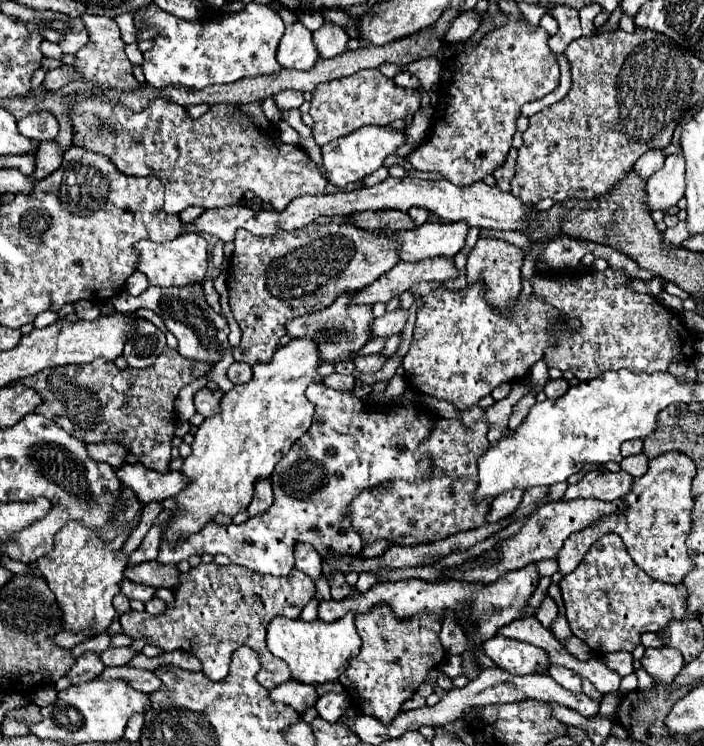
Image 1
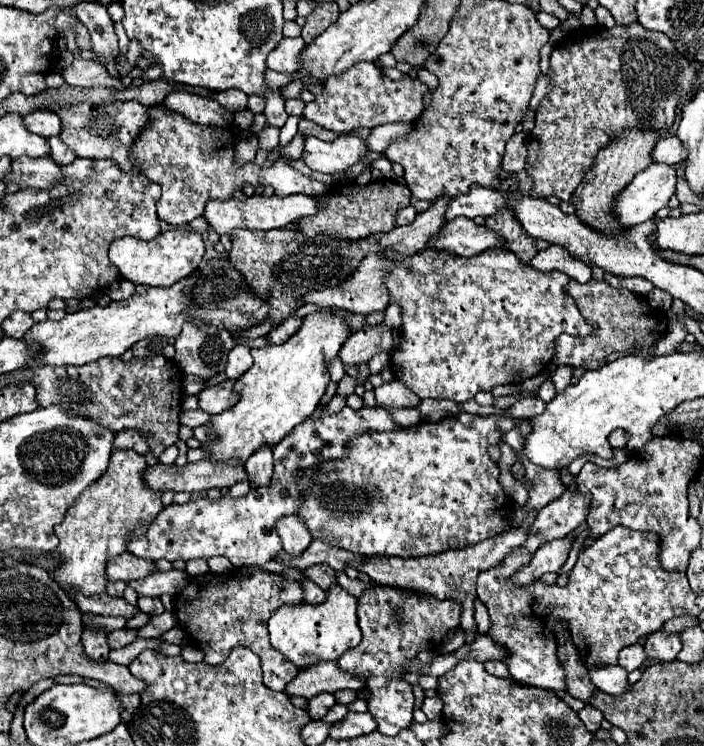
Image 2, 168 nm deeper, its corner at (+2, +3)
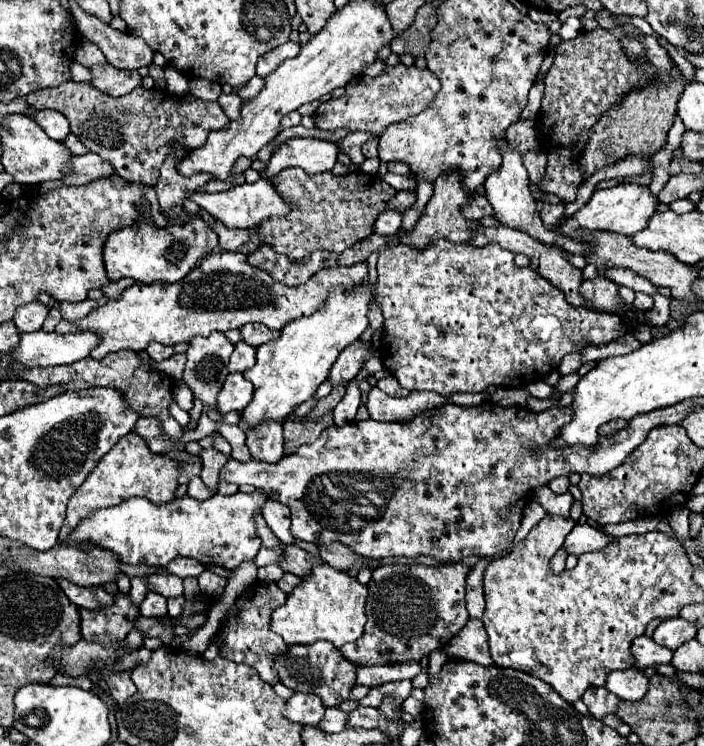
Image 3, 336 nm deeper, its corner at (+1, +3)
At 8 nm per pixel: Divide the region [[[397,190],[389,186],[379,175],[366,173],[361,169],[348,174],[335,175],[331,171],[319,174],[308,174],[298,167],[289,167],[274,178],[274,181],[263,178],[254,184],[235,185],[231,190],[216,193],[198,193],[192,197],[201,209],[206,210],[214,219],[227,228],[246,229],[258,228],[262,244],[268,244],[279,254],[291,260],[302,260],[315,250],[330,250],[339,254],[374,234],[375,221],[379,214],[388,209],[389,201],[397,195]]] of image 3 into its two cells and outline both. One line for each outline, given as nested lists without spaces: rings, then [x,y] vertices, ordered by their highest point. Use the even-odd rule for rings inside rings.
[[[289,167],[281,171],[272,183],[293,209],[287,217],[272,217],[262,222],[258,234],[262,244],[268,244],[291,260],[302,260],[315,250],[339,254],[371,236],[379,214],[388,209],[389,201],[398,192],[379,175],[361,169],[336,176],[331,171],[308,174],[302,168]]]
[[[263,178],[257,179],[254,184],[244,183],[235,185],[231,190],[216,193],[198,193],[192,197],[201,209],[206,210],[214,219],[223,223],[227,228],[246,229],[258,228],[268,218],[284,218],[291,212],[293,207],[287,199],[283,199],[279,191],[275,189],[272,181]]]

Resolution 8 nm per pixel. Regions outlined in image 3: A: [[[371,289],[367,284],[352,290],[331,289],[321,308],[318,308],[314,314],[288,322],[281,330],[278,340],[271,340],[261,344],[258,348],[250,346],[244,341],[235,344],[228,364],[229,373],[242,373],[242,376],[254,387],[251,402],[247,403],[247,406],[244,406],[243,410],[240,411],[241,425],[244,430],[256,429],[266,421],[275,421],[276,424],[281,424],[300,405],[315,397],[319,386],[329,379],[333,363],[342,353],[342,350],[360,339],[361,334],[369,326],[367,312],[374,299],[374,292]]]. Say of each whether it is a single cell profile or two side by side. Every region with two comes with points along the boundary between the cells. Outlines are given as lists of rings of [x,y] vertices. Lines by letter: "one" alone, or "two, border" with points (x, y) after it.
A: two, border (256, 348), (255, 362), (242, 373)

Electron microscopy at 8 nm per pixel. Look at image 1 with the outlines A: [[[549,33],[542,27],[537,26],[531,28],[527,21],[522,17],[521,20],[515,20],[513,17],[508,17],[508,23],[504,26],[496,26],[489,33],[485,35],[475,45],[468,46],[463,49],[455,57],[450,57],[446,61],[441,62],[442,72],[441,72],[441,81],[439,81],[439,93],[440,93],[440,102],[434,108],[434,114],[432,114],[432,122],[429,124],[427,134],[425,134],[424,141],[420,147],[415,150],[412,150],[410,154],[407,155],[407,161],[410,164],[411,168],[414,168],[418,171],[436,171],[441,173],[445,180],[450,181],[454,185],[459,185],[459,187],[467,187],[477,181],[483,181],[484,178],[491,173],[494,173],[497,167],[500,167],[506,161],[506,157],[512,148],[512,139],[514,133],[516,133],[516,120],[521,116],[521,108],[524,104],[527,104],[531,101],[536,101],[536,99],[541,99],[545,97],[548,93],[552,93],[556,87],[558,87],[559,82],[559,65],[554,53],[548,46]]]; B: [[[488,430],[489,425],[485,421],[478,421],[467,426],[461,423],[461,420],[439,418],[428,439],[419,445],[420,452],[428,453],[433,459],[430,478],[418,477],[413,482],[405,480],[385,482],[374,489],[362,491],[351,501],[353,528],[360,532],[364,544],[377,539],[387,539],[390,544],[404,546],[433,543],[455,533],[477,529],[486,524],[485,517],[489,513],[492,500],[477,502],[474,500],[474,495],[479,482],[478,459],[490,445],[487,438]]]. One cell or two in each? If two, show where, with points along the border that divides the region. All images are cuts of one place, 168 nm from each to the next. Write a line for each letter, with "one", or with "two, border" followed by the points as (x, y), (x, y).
A: one
B: one

